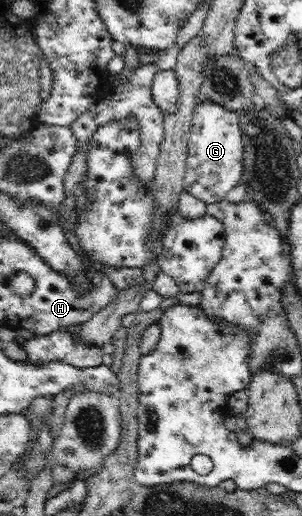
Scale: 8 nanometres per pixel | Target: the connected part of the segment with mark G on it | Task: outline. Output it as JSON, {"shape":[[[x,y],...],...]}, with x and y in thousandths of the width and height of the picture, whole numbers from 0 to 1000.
{"shape":[[[695,194],[652,200],[623,281],[609,345],[613,370],[675,393],[735,390],[808,343],[808,279],[791,244],[795,221]]]}

